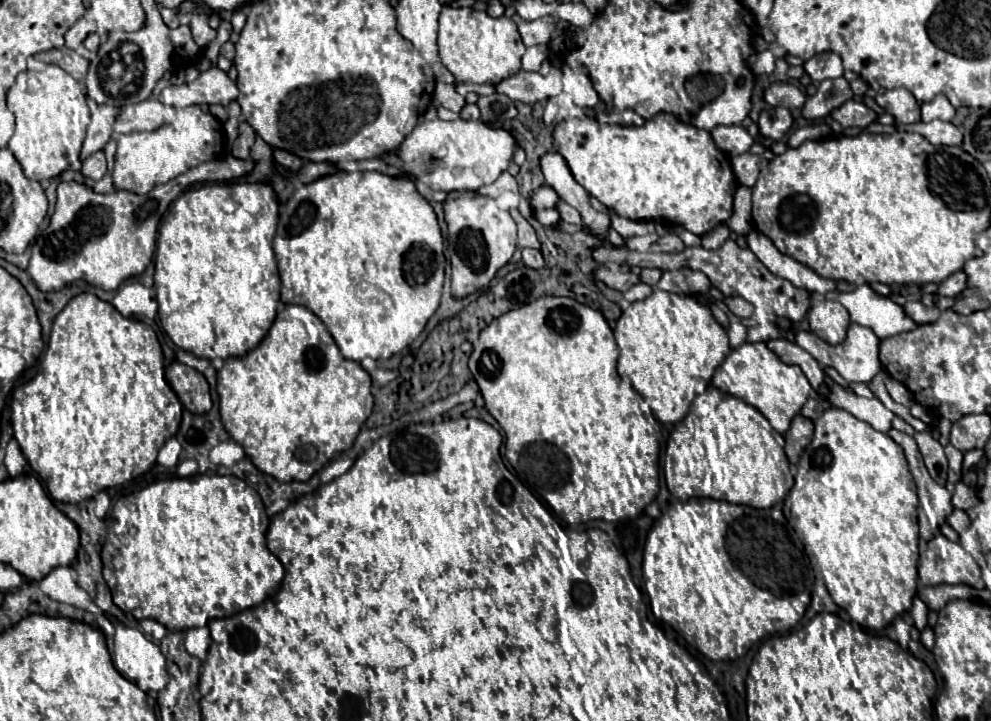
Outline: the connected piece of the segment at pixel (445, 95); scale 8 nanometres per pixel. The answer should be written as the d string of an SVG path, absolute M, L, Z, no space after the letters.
M438 82L434 96L440 100L440 104L442 104L444 108L448 108L448 110L452 110L452 112L456 112L456 114L458 114L458 112L464 108L464 104L466 104L464 98L454 90L452 84Z

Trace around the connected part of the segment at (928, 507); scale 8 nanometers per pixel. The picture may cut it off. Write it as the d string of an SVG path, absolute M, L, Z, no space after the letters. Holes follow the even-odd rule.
M890 430L888 436L896 444L900 444L904 448L910 472L912 472L914 483L918 488L919 507L926 514L929 521L929 525L919 525L919 534L922 539L929 541L935 535L940 534L940 526L946 522L946 518L954 510L952 494L944 486L936 484L930 478L930 474L928 474L928 470L926 470L926 466L922 462L922 456L920 456L920 452L916 448L914 438L910 438L910 436L906 436L906 434L898 432L898 430ZM923 530L930 532L924 533Z

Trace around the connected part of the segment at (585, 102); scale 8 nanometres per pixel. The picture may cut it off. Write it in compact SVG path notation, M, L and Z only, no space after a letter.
M564 64L562 68L566 74L566 90L572 96L574 104L580 108L586 108L586 106L594 108L600 102L600 98L598 98L598 92L594 90L586 70L582 66L568 66L568 64Z

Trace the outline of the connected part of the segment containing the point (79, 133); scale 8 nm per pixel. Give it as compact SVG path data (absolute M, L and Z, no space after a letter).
M48 64L40 72L20 72L8 90L6 102L16 116L16 128L8 142L8 150L20 162L26 178L50 180L68 168L78 170L78 156L86 136L90 110L82 86L70 74L54 64Z

